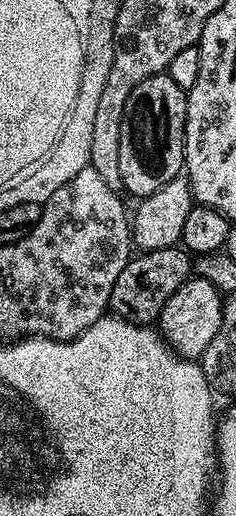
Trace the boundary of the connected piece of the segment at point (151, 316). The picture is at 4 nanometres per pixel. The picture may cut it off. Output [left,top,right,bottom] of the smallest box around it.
[110,245,192,324]

